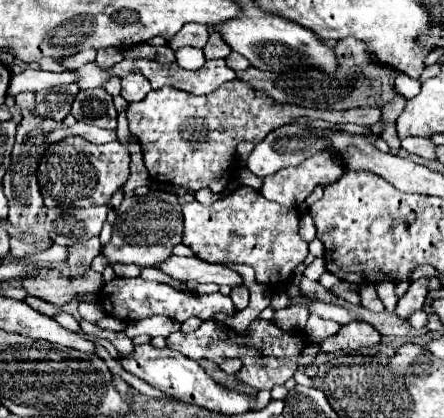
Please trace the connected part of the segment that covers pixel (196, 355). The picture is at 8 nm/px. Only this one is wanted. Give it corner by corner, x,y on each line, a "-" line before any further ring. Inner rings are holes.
207,320
195,332
189,332
189,334
173,332
167,338
167,348
177,350
183,356
193,360
209,358
217,364
221,364
227,358
241,358
245,366
237,372
237,378
257,390
271,390
275,384
283,384
293,376
297,368
297,356
303,350
303,338
297,332
281,332
273,322
267,322
267,320
251,322
247,334
221,330
211,320

